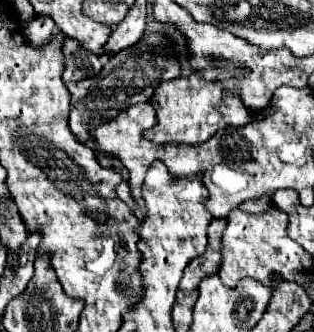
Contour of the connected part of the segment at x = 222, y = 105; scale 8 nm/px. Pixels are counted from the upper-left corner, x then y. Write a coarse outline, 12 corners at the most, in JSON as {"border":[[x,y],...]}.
{"border":[[197,73],[161,83],[153,143],[199,145],[251,121]]}

